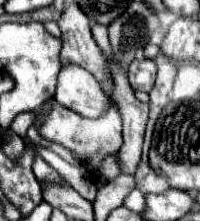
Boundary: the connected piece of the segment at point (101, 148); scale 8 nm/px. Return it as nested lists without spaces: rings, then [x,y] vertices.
[[[54,105],[54,109],[46,117],[42,113],[36,113],[36,125],[38,125],[38,131],[46,139],[58,141],[64,147],[68,147],[72,153],[76,153],[88,165],[90,171],[100,169],[102,159],[108,153],[114,153],[122,147],[122,119],[120,119],[116,105],[112,105],[100,119],[84,119],[78,113],[62,107],[62,105]]]

